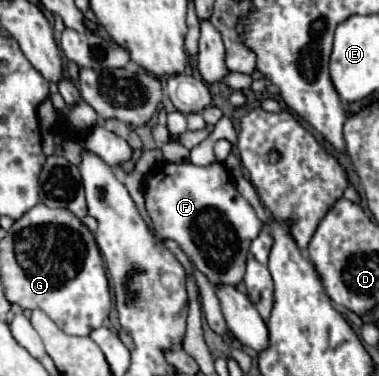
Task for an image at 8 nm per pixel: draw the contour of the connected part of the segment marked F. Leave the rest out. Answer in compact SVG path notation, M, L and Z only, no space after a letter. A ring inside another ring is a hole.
M166 162L152 176L146 176L144 200L158 236L176 240L212 284L238 284L244 278L248 248L262 230L262 222L236 190L222 162L208 166Z

